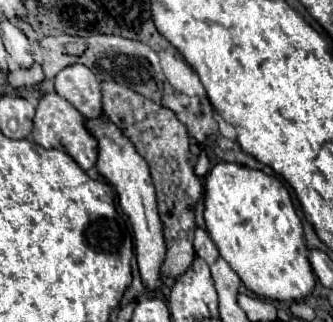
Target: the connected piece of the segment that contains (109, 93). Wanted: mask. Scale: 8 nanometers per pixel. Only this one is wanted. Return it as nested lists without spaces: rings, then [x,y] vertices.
[[[112,80],[102,82],[102,108],[104,114],[124,130],[124,134],[134,142],[140,156],[150,166],[152,182],[156,188],[158,198],[158,212],[164,224],[164,238],[166,238],[166,260],[162,264],[162,274],[176,278],[182,274],[194,260],[194,204],[202,196],[202,182],[194,174],[196,156],[190,156],[188,132],[186,126],[176,118],[176,114],[146,96],[122,86],[114,84]]]

